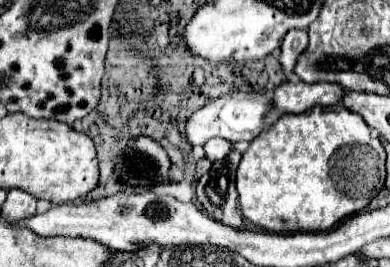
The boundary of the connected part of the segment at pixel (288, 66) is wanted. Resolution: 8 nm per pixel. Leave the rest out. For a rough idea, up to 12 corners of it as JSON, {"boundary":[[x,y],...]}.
{"boundary":[[290,30],[282,42],[280,62],[292,76],[298,54],[308,46],[308,34]]}

